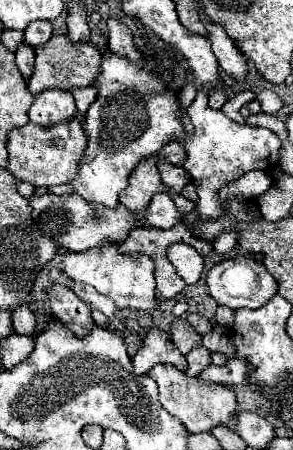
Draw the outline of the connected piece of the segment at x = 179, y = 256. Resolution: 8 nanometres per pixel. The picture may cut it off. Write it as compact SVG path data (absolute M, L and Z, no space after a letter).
M174 243L167 249L167 258L187 284L195 284L204 269L204 259L190 245Z

